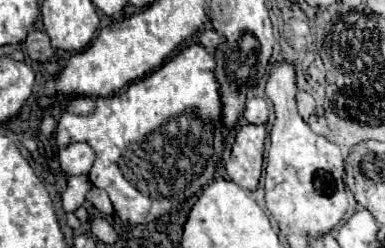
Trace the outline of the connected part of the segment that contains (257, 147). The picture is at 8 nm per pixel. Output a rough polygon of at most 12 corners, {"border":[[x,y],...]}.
{"border":[[243,125],[225,171],[243,189],[257,189],[265,125]]}

